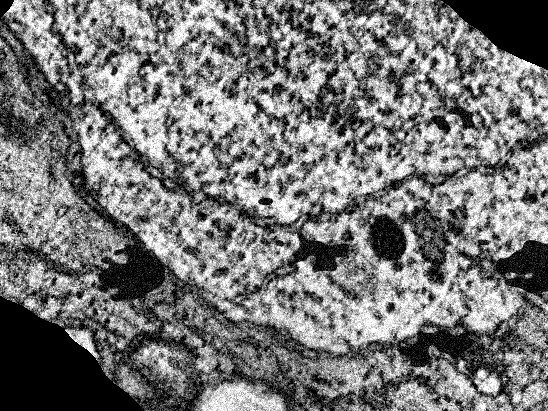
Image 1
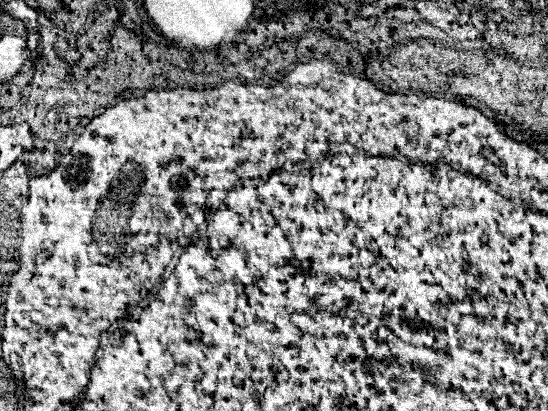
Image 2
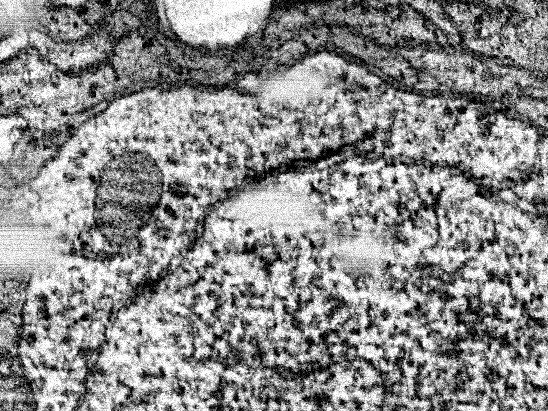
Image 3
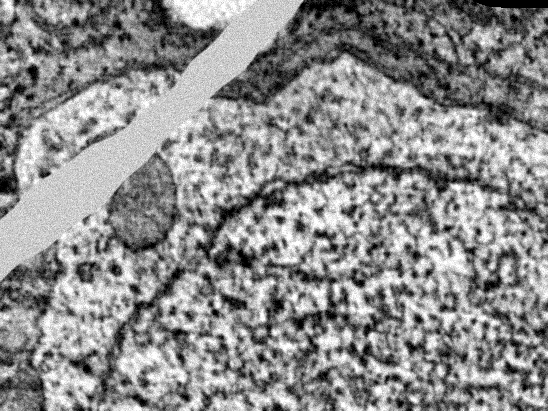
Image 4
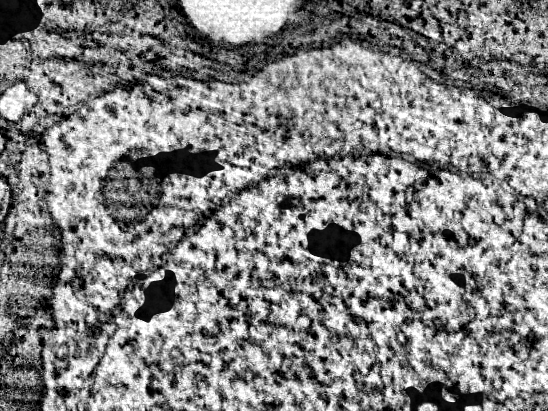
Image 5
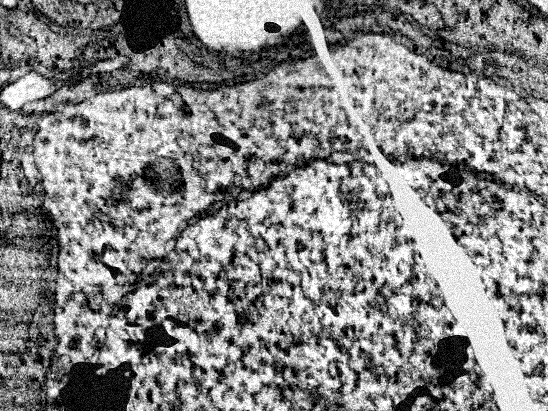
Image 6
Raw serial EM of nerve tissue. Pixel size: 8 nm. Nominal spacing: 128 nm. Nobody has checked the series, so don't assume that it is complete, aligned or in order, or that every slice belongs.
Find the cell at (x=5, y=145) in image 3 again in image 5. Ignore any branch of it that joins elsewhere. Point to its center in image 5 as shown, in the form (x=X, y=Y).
(x=16, y=99)

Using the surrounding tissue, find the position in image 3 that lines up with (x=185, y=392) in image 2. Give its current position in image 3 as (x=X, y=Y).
(x=179, y=388)

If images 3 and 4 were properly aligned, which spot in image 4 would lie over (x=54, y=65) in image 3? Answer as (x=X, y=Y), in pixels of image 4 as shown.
(x=45, y=56)

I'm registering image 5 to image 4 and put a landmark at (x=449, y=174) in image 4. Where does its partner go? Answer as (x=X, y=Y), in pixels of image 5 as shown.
(x=434, y=160)

